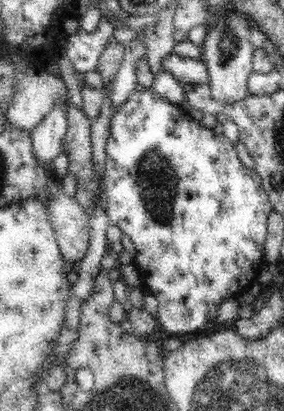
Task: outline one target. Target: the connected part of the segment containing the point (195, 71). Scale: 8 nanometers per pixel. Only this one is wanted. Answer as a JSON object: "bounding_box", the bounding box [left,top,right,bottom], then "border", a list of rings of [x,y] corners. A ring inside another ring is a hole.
{"bounding_box":[162,53,208,84],"border":[[[173,53],[162,59],[162,67],[179,83],[208,84],[208,69],[203,59],[192,59]]]}

